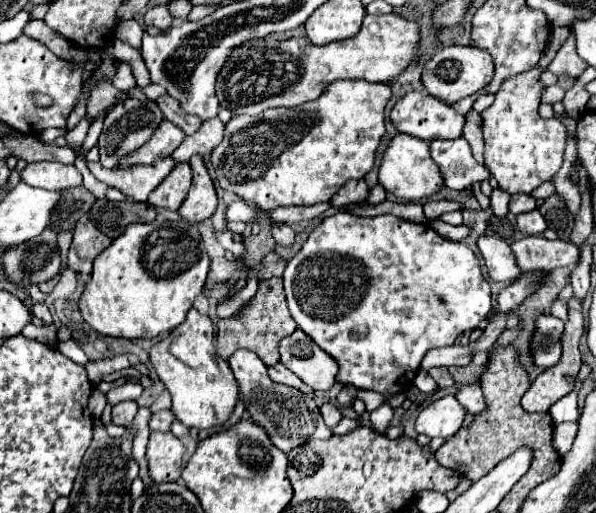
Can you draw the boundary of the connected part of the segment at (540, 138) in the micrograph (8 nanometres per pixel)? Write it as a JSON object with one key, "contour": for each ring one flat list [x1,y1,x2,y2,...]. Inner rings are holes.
{"contour":[[533,66,529,72,521,72,505,78,495,102,481,112,483,140,485,140,485,168,499,182,499,188,507,194,531,194,543,182,549,182,563,164,567,146,567,128,559,118,541,118,539,104,545,92,541,82,541,66]]}

